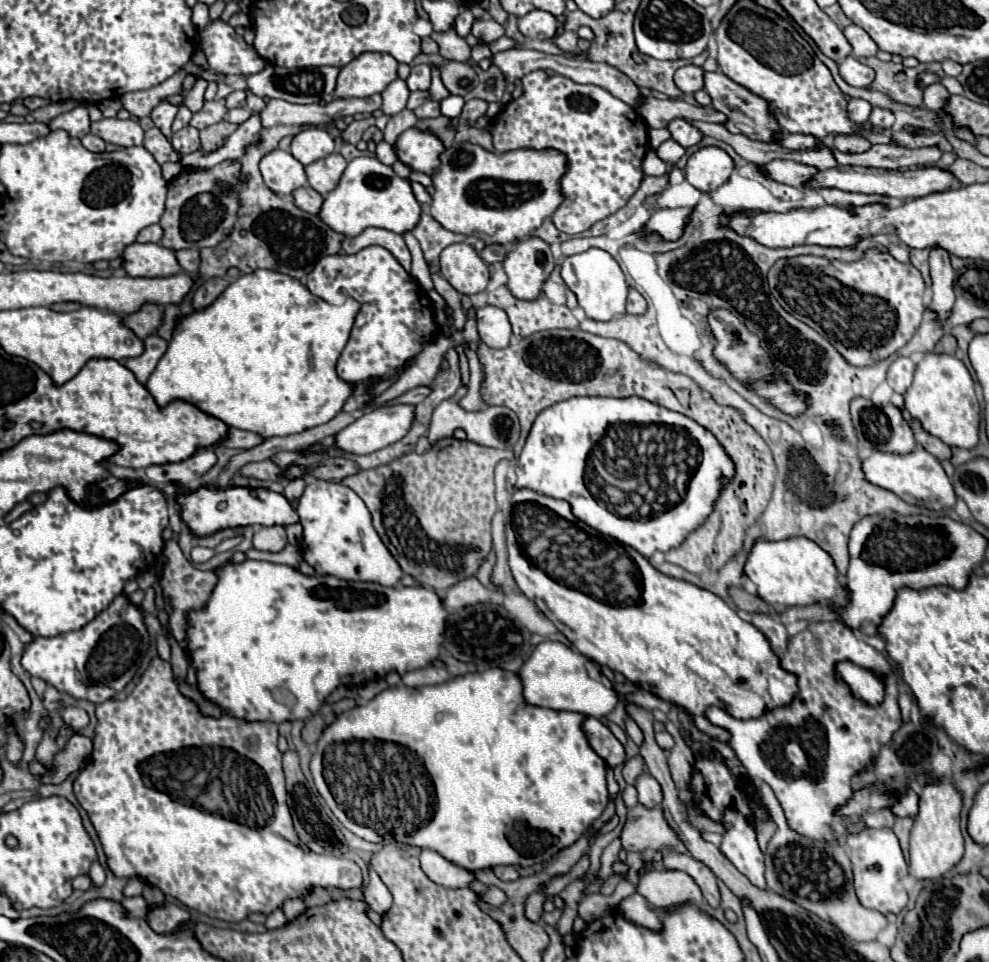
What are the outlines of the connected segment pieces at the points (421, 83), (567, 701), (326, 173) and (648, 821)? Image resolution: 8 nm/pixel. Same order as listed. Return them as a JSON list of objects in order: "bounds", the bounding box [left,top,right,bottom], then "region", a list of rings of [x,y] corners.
[{"bounds":[407,65,431,91],"region":[[[415,65],[407,79],[409,91],[427,91],[431,85],[431,67],[429,65]]]},{"bounds":[517,641,619,719],"region":[[[557,641],[539,643],[517,675],[523,683],[523,699],[529,705],[547,707],[555,711],[573,711],[595,719],[603,719],[607,713],[615,709],[619,701],[611,681],[599,673],[593,661]]]},{"bounds":[305,153,347,195],"region":[[[333,153],[331,157],[325,157],[323,161],[315,161],[315,165],[307,165],[305,173],[307,173],[309,185],[317,193],[327,195],[339,185],[339,179],[345,167],[347,167],[347,161],[339,153]]]},{"bounds":[621,805,687,853],"region":[[[635,805],[627,813],[627,821],[621,829],[621,847],[629,851],[677,851],[687,853],[685,845],[677,839],[673,829],[663,819],[661,807],[643,809],[643,805]]]}]

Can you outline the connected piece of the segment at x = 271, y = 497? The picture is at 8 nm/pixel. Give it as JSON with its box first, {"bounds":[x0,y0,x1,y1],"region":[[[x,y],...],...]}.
{"bounds":[173,483,299,537],"region":[[[173,483],[175,501],[179,505],[179,515],[185,527],[189,527],[191,535],[195,537],[207,537],[223,529],[235,529],[235,527],[249,527],[249,525],[261,525],[261,527],[273,527],[273,525],[293,525],[299,523],[299,515],[293,511],[291,503],[275,491],[269,489],[249,489],[249,487],[197,487],[187,489],[179,483]]]}

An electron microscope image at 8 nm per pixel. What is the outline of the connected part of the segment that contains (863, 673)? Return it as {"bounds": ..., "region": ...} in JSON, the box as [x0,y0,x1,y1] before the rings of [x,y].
{"bounds":[835,661,885,707],"region":[[[841,661],[835,665],[835,675],[839,681],[849,685],[849,691],[855,699],[867,705],[875,707],[885,697],[885,679],[871,669],[863,669],[851,661]]]}

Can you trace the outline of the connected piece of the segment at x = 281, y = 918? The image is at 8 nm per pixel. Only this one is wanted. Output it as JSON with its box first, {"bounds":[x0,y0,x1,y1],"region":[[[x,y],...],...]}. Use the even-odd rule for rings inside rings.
{"bounds":[265,909,287,929],"region":[[[277,909],[275,913],[271,913],[271,915],[267,917],[267,921],[265,921],[265,927],[267,927],[267,929],[281,929],[281,927],[285,927],[285,925],[287,925],[287,919],[285,919],[285,915],[283,915],[281,909]]]}

